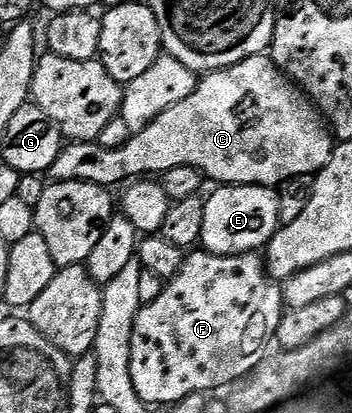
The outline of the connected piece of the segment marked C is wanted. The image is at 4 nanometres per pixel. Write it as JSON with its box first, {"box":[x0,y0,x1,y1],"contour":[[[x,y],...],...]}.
{"box":[46,53,333,188],"contour":[[[263,53],[258,56],[250,56],[233,66],[227,66],[224,70],[214,70],[210,74],[203,75],[197,81],[194,92],[190,92],[190,96],[186,96],[186,100],[178,100],[178,104],[174,104],[174,108],[166,108],[166,112],[162,112],[162,116],[158,116],[153,122],[146,124],[146,128],[142,128],[142,132],[133,134],[130,140],[126,140],[126,144],[122,144],[118,148],[106,148],[101,146],[99,141],[68,142],[61,149],[58,160],[54,160],[54,164],[47,170],[46,174],[52,182],[89,182],[90,184],[98,184],[105,188],[113,188],[112,186],[118,185],[119,182],[128,184],[133,180],[143,179],[145,176],[162,176],[170,168],[189,166],[200,171],[205,179],[213,178],[213,183],[216,184],[223,184],[225,186],[271,186],[276,188],[279,187],[280,183],[291,178],[297,178],[303,174],[313,176],[319,174],[323,166],[330,160],[333,149],[333,135],[330,133],[321,111],[314,105],[311,97],[305,94],[283,70],[278,69],[267,53]]]}

